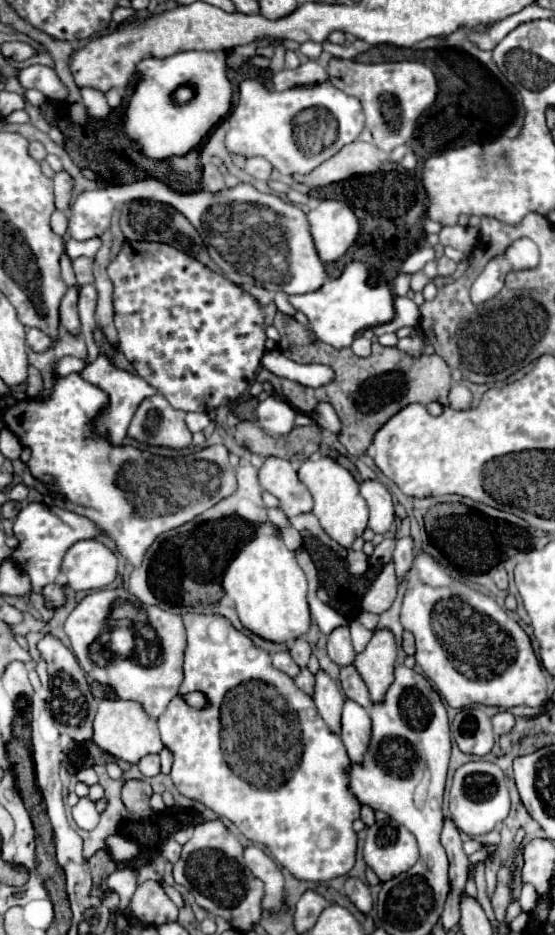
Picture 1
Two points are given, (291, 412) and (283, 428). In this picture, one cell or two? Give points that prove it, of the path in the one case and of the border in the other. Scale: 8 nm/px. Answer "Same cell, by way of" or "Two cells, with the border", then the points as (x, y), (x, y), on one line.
Same cell, by way of (283, 420)

